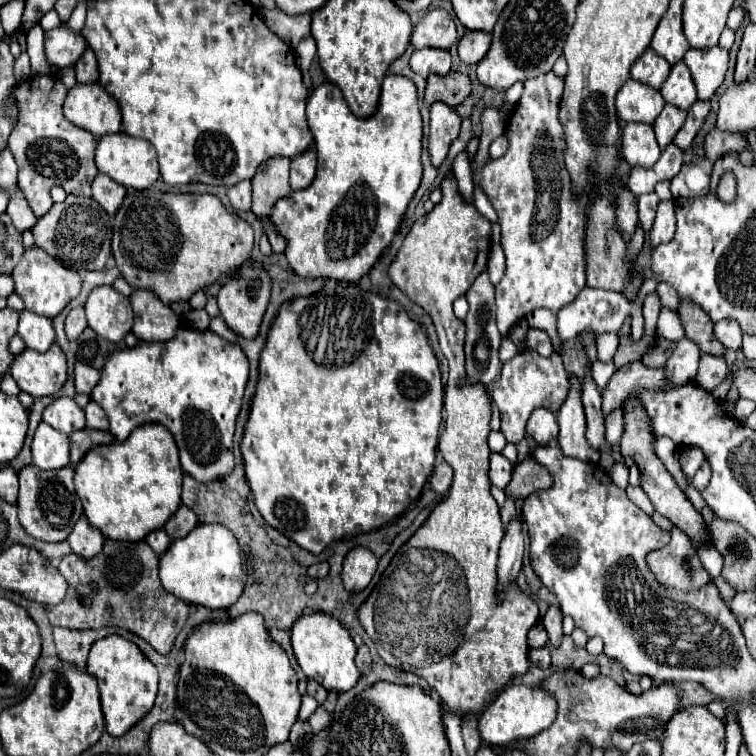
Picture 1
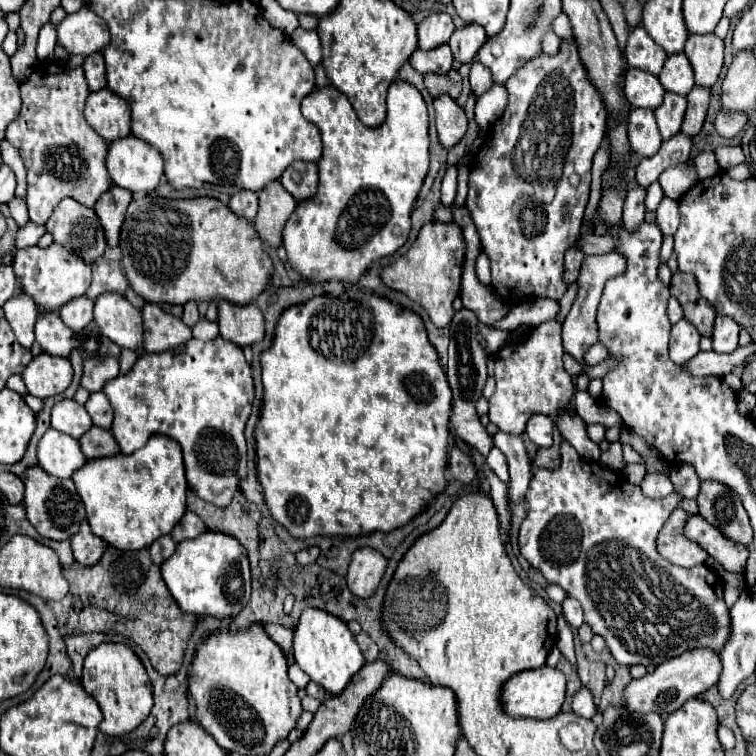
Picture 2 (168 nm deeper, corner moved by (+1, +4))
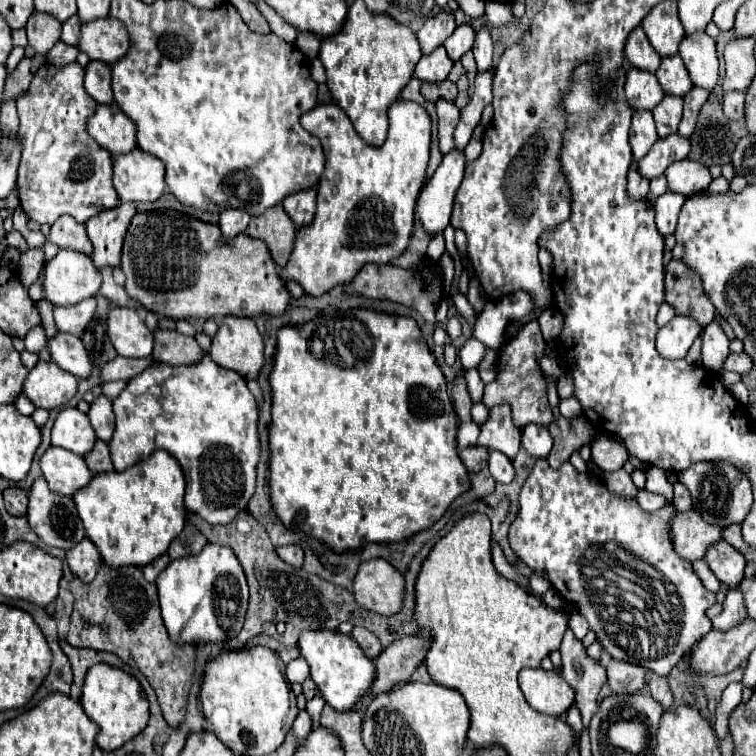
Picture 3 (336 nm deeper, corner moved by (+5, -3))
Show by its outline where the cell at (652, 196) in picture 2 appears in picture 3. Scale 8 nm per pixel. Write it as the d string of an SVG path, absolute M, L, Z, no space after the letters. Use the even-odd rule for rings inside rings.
M656 177L656 179L650 179L650 201L658 199L664 191L668 191L668 185L666 185L666 177Z

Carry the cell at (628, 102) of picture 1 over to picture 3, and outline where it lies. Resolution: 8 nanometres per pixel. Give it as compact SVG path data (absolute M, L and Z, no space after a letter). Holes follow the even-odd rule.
M638 69L628 71L624 91L632 109L654 109L664 99L656 75Z

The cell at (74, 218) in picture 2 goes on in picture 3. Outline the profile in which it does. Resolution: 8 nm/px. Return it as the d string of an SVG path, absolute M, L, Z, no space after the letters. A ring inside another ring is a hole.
M70 215L58 217L58 221L50 227L48 241L52 241L58 247L64 247L64 249L74 249L74 251L80 251L86 255L92 253L92 243L88 239L86 227L78 221L74 221Z

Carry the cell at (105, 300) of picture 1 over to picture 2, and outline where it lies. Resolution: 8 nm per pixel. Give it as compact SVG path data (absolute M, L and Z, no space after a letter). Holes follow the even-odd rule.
M100 294L94 300L94 322L120 348L142 348L142 314L122 294Z

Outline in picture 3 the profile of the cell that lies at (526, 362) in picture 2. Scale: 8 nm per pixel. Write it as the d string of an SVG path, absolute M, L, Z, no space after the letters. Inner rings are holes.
M530 321L528 325L524 325L516 337L512 337L510 341L506 341L500 347L498 353L498 375L496 379L486 385L484 389L484 405L488 409L492 409L494 405L502 405L502 403L510 403L512 407L512 417L514 423L522 429L528 423L538 423L538 425L550 425L550 421L554 419L552 415L552 407L548 403L546 397L546 387L544 381L540 377L540 367L536 363L536 357L544 355L544 337L540 333L538 321Z

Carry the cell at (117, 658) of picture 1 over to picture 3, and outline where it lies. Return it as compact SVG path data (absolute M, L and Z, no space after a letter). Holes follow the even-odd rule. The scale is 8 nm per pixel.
M98 663L88 671L80 703L100 727L96 745L102 751L114 751L122 747L126 741L142 733L142 729L148 725L148 699L144 697L140 683L132 675L104 663Z

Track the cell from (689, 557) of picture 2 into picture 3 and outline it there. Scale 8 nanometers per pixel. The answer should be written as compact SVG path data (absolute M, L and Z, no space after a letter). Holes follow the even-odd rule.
M690 509L684 513L676 513L672 519L674 529L674 549L678 557L686 561L696 561L704 557L704 551L722 537L720 525L710 525L702 521L702 517Z

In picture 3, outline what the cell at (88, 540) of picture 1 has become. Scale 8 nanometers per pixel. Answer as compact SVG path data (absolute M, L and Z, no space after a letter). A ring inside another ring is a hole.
M84 539L78 545L74 545L70 551L66 551L66 561L72 573L84 583L90 583L96 577L98 567L102 565L100 553L90 539Z

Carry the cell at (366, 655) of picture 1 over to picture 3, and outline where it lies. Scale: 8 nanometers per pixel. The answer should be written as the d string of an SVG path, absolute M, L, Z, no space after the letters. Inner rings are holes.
M354 627L352 633L350 633L350 637L352 637L360 647L362 647L362 651L366 653L366 657L376 659L376 657L380 655L382 645L380 645L378 637L376 637L374 633L370 633L368 629L364 629L364 627Z

